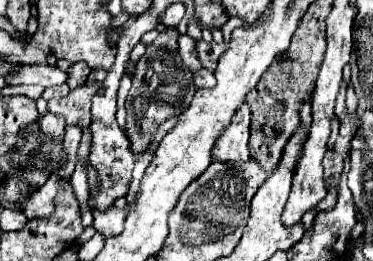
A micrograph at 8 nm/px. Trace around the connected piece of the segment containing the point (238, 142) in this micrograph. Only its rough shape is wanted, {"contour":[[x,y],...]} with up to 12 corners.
{"contour":[[250,108],[214,144],[214,160],[242,164],[250,158]]}

